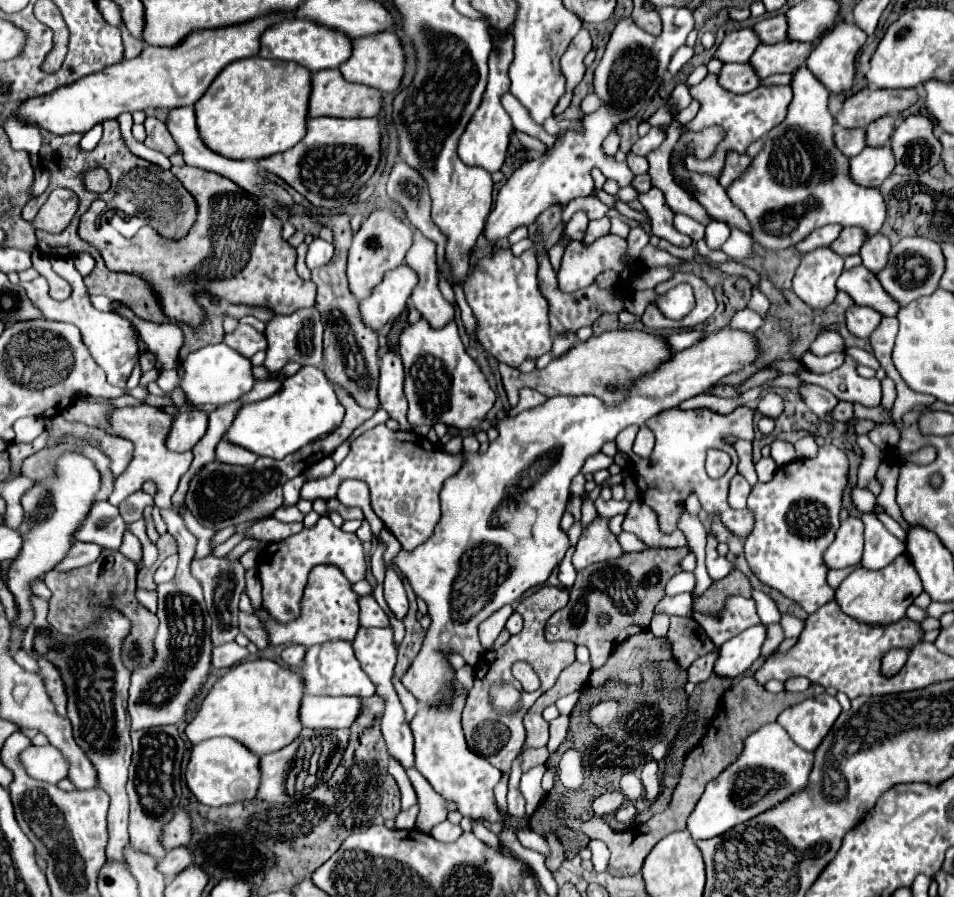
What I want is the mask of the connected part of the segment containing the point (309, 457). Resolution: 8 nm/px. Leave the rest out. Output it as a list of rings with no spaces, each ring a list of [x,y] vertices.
[[[334,386],[334,388],[336,388],[336,394],[338,394],[342,406],[346,408],[346,416],[344,416],[344,422],[334,432],[330,432],[330,436],[324,436],[322,440],[314,440],[312,444],[306,444],[304,448],[300,448],[298,452],[294,452],[282,460],[258,458],[254,462],[254,466],[230,466],[230,464],[214,460],[214,462],[202,466],[192,476],[188,492],[186,492],[186,506],[192,510],[192,514],[200,520],[202,526],[220,530],[226,526],[238,526],[244,522],[254,522],[254,520],[272,516],[272,512],[284,504],[284,498],[282,498],[284,482],[298,476],[300,472],[304,472],[312,464],[316,464],[318,460],[330,456],[350,436],[350,432],[356,426],[360,426],[364,420],[368,420],[374,414],[374,410],[366,410],[366,408],[354,404],[352,396],[348,392],[342,392],[342,388],[338,388],[338,386]]]

